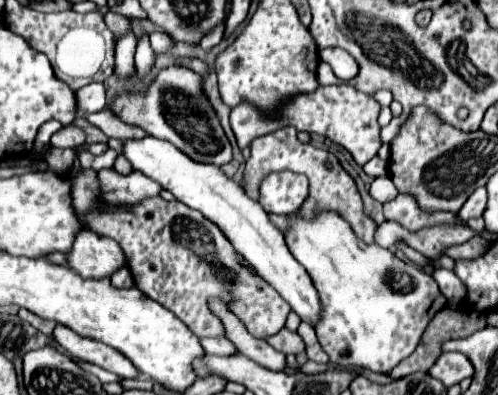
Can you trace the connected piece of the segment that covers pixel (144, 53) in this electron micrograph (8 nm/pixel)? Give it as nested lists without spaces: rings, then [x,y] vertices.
[[[144,36],[138,40],[138,46],[136,46],[136,68],[138,68],[138,72],[142,76],[148,74],[152,62],[154,62],[154,50],[150,48],[148,36]]]

